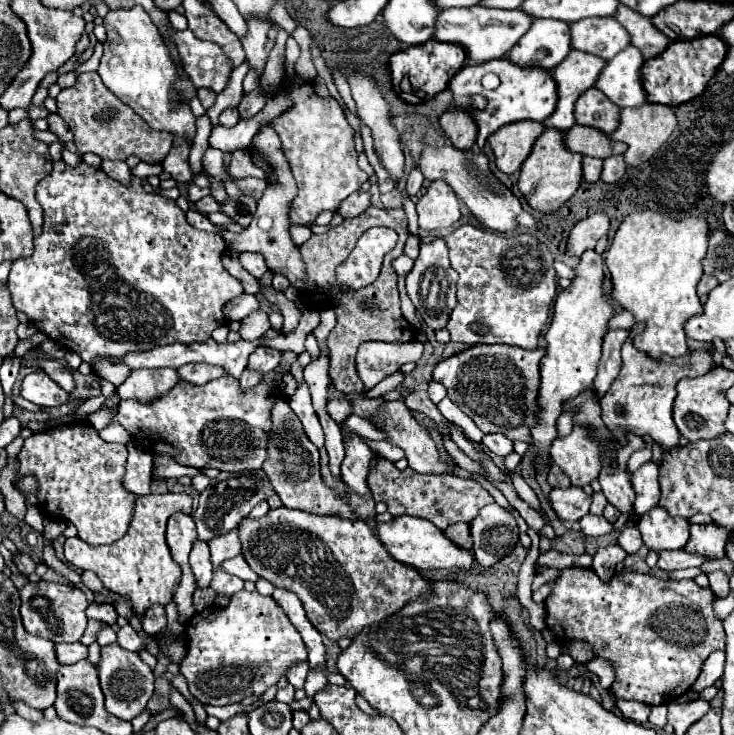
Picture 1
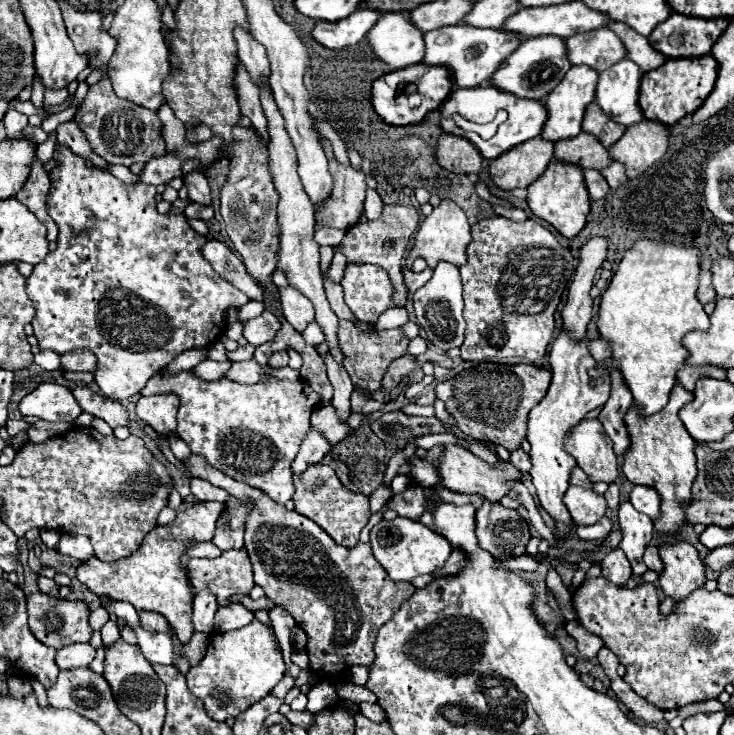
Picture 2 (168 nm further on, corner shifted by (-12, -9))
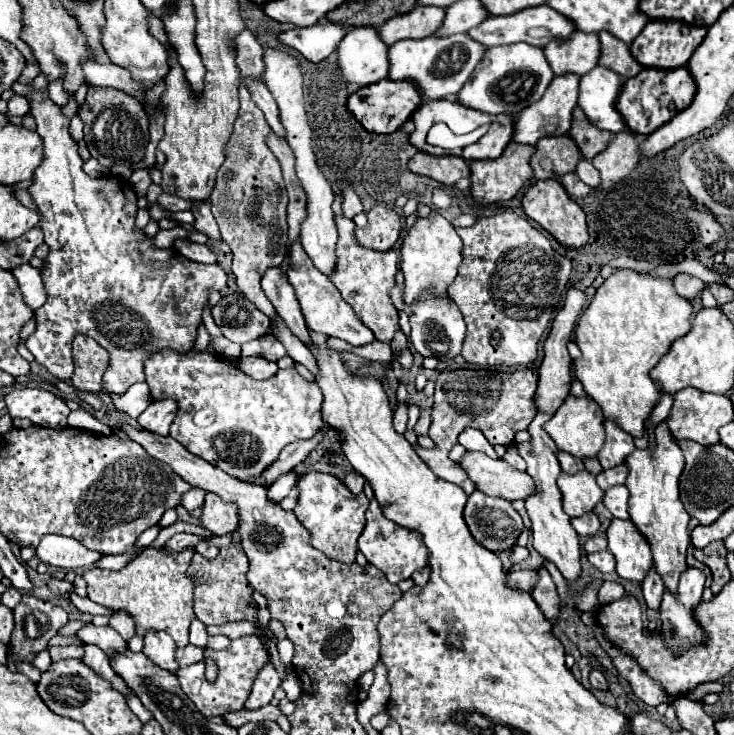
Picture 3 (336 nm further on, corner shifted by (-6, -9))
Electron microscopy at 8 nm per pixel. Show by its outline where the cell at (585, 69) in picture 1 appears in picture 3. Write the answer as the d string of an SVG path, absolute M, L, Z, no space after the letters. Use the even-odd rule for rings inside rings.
M574 74L556 76L550 82L550 86L546 88L544 96L518 114L518 118L514 120L512 140L518 142L518 144L534 146L542 136L562 136L562 134L566 134L570 130L572 110L576 108L576 102L578 102L578 80L580 80L580 76L574 76Z

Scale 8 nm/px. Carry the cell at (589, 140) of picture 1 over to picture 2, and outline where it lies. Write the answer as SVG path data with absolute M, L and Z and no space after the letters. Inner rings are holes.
M580 132L572 140L560 140L556 142L554 156L562 162L578 164L582 168L594 168L602 170L612 162L612 156L608 150L598 142L596 136L588 132Z

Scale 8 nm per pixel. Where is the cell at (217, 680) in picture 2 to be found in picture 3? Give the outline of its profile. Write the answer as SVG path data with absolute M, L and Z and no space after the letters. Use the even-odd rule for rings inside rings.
M242 636L238 640L232 640L230 648L226 650L204 650L206 658L214 658L218 664L218 678L216 682L208 682L204 676L204 662L190 664L186 668L180 668L176 672L182 690L188 694L188 698L194 702L194 706L206 716L222 716L222 712L240 710L244 708L244 702L250 694L250 684L254 682L254 676L258 674L258 668L266 662L266 650L262 648L262 642L256 636Z

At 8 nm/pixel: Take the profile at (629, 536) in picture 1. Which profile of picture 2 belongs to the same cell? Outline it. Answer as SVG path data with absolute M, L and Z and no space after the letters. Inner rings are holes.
M648 546L646 552L644 552L644 564L650 568L650 570L656 570L656 572L662 572L662 564L660 564L660 556L658 556L658 548L656 546Z

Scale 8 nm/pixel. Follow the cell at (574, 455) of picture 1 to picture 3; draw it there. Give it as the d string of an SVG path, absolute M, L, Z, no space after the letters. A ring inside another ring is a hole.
M568 396L564 400L564 404L558 408L558 412L546 422L546 432L550 434L550 438L556 442L556 446L580 460L584 458L594 458L598 454L598 450L602 448L604 444L604 438L606 438L606 432L604 432L604 416L602 416L602 410L598 408L598 404L588 398L588 396L582 396L582 398L576 398L576 396Z

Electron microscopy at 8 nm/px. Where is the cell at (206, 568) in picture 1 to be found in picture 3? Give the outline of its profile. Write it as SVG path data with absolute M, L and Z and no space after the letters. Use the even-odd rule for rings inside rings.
M194 620L190 626L190 644L198 646L198 648L206 648L206 644L208 644L206 626L200 620Z

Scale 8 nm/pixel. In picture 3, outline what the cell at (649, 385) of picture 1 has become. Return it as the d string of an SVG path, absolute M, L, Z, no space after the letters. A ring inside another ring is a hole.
M664 422L656 428L656 450L654 456L650 456L646 450L634 450L626 460L630 474L626 478L626 488L630 492L628 498L628 512L630 520L642 532L642 536L648 540L652 550L654 566L664 582L664 588L668 592L674 592L678 586L678 578L682 572L686 572L686 550L690 544L690 532L688 532L688 520L690 514L684 510L680 502L678 492L678 478L684 468L684 456L682 450L676 446L676 440L670 436Z

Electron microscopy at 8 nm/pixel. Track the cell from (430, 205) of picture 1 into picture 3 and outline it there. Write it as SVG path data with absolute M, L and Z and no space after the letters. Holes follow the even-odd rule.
M430 212L428 218L416 220L416 224L410 228L410 234L406 236L402 248L400 248L400 268L404 272L404 302L414 304L418 300L424 300L426 292L432 292L436 298L442 298L446 294L446 288L454 280L458 272L458 264L462 262L462 240L456 234L454 226L440 216L438 212Z

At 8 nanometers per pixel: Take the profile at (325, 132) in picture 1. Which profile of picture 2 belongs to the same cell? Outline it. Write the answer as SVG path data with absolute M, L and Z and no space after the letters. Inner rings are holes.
M336 158L328 160L334 186L330 196L318 204L316 228L348 230L358 224L364 210L366 196L366 172L354 166L340 164Z

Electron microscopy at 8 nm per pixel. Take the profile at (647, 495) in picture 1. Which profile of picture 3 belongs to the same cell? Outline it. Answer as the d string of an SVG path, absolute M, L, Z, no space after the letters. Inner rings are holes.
M614 486L604 492L602 498L606 510L612 514L612 518L628 520L628 492L624 486Z

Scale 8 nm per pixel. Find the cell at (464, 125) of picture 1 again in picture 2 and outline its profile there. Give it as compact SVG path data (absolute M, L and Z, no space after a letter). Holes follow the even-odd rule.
M454 134L440 136L436 158L442 168L458 174L478 174L482 168L482 156L478 148L468 138Z

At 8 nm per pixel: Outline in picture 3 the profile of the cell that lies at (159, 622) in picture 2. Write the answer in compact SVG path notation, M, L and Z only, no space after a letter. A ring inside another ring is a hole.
M114 612L114 614L110 616L110 626L112 626L116 632L120 632L120 636L122 636L126 642L128 642L128 640L134 636L134 632L136 632L136 624L134 624L132 616L126 614L126 612Z

